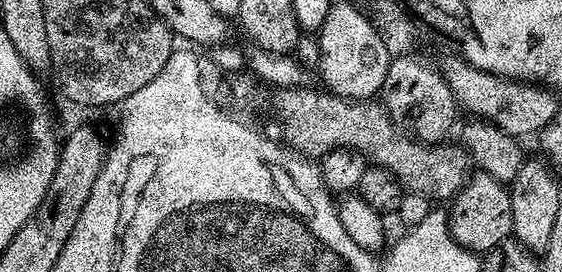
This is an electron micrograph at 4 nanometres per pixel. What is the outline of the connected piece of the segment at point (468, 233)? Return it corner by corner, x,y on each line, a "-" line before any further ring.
479,171
471,175
453,200
449,201
448,219
452,238
456,238
460,246
475,254
484,254
492,250
492,246
511,239
514,230
512,202
507,185
501,184
487,172

